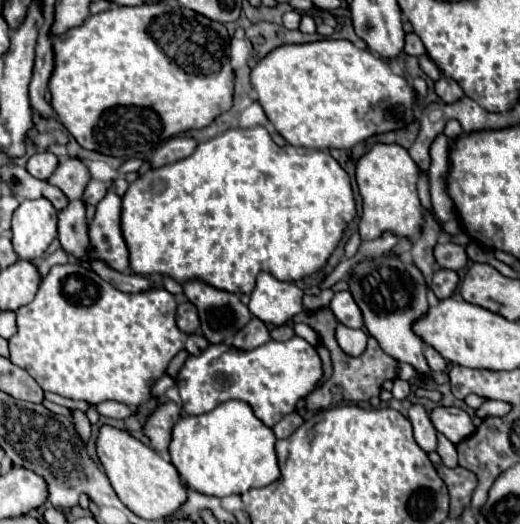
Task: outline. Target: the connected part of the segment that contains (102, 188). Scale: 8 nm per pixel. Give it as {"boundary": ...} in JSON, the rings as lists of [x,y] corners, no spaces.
{"boundary":[[[90,180],[88,186],[86,186],[86,190],[84,190],[84,194],[82,194],[82,202],[84,202],[84,204],[92,204],[92,206],[96,206],[96,204],[104,198],[104,194],[106,194],[108,188],[112,188],[112,182]]]}

